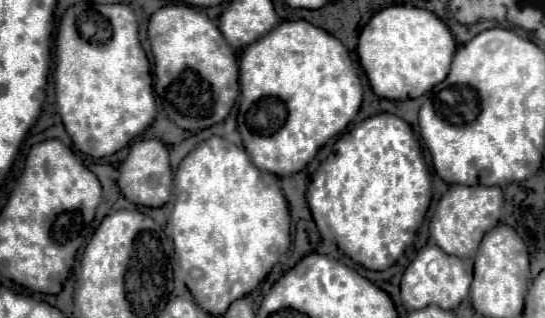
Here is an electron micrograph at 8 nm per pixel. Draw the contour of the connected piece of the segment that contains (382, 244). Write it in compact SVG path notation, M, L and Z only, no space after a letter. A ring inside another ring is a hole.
M376 114L362 120L344 136L340 136L334 144L333 151L320 165L320 170L312 175L306 194L318 232L322 238L336 242L338 248L344 254L348 254L354 262L370 270L386 270L412 244L432 200L431 174L428 174L430 172L424 164L420 142L402 118L394 114Z

